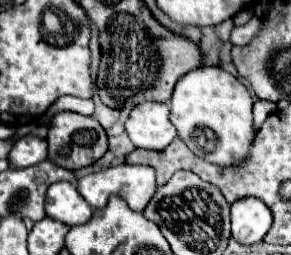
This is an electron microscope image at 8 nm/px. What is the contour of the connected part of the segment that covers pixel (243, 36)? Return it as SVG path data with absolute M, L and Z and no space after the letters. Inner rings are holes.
M254 17L250 19L246 25L240 25L240 27L234 27L232 29L232 35L230 35L230 43L232 45L246 45L256 33L258 33L258 27L260 25L260 19Z

